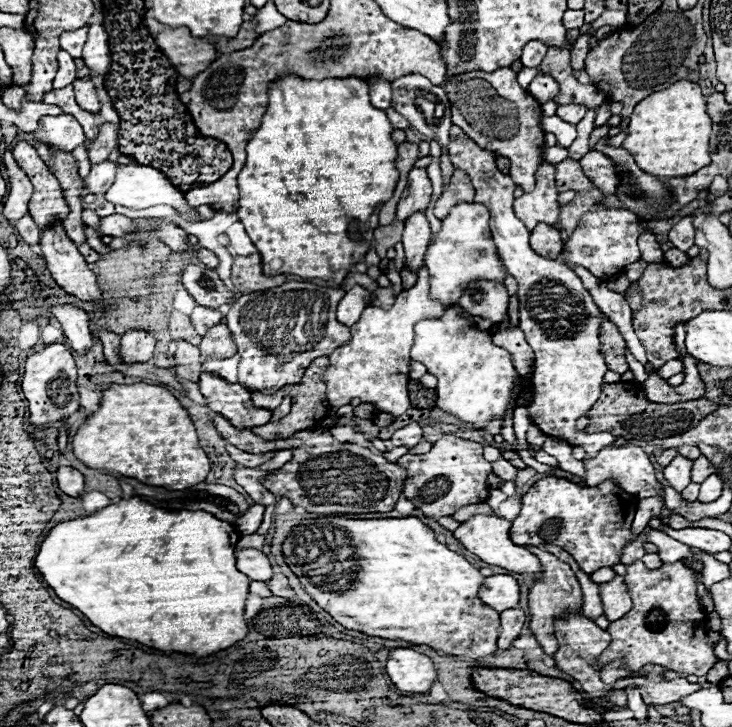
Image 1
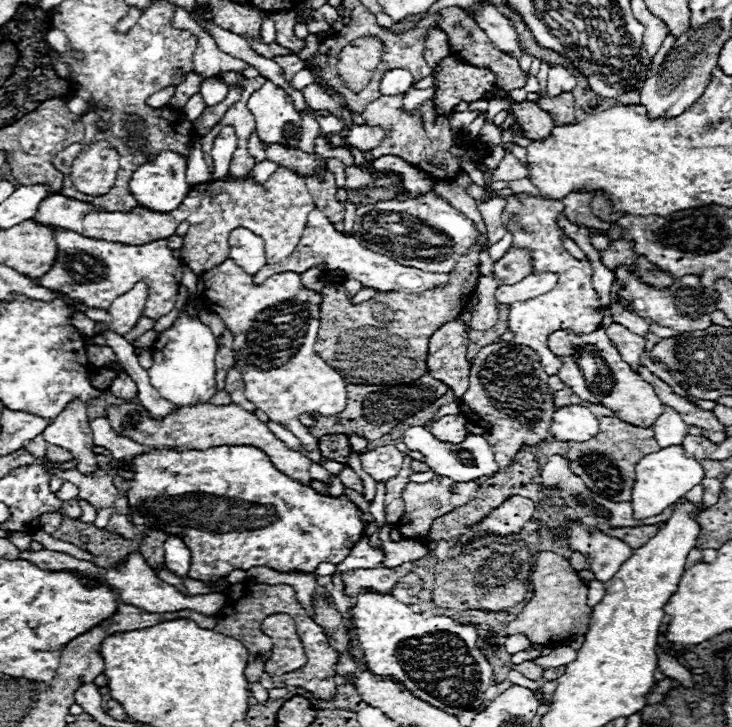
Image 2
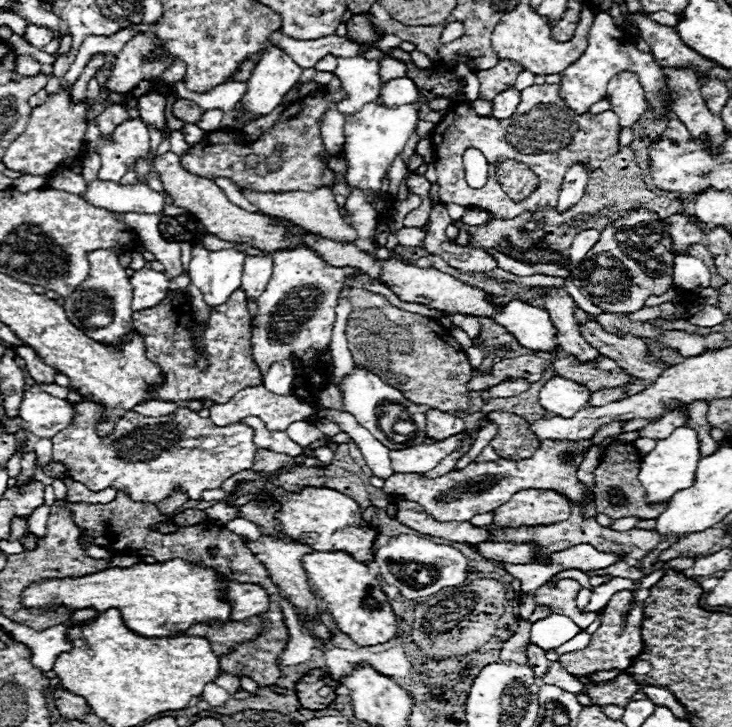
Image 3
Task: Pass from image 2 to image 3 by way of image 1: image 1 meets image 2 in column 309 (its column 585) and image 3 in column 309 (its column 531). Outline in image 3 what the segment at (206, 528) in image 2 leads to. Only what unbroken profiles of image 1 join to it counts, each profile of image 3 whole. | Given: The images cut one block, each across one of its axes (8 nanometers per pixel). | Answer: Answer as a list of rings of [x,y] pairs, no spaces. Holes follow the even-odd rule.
[[[278,488],[274,498],[282,502],[276,518],[282,522],[282,532],[290,538],[314,550],[342,550],[360,562],[374,562],[374,540],[380,532],[362,520],[360,508],[352,498],[330,488],[302,488],[294,494]]]

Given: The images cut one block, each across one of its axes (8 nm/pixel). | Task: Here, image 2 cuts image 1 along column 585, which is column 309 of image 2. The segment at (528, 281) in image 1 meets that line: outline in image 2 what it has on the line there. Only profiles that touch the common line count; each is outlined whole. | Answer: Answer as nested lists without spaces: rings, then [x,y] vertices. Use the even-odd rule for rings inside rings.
[[[232,260],[205,272],[202,279],[207,304],[211,302],[212,311],[234,334],[236,368],[248,374],[242,376],[246,398],[258,410],[266,412],[272,422],[280,422],[290,430],[308,450],[316,450],[318,462],[322,458],[318,438],[300,422],[300,414],[336,416],[348,400],[344,378],[312,348],[320,328],[322,292],[304,288],[298,272],[280,272],[256,286],[252,276]],[[272,306],[276,306],[276,314],[268,314]]]

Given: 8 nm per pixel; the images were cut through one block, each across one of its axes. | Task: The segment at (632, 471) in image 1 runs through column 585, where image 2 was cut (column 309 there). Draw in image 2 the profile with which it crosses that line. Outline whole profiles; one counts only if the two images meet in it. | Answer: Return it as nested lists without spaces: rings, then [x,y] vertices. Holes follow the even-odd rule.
[[[130,400],[120,406],[108,406],[106,416],[114,432],[138,444],[144,444],[150,450],[162,450],[166,446],[182,448],[182,450],[208,450],[208,448],[216,448],[218,444],[254,446],[254,448],[262,448],[262,452],[272,460],[272,464],[276,464],[276,468],[280,468],[280,472],[284,472],[286,476],[292,476],[292,480],[300,480],[302,484],[308,484],[312,480],[308,474],[310,460],[300,452],[290,450],[268,430],[264,422],[258,420],[256,414],[242,410],[238,404],[214,406],[210,402],[198,402],[194,406],[180,406],[178,410],[172,410],[164,418],[152,418],[140,402]]]

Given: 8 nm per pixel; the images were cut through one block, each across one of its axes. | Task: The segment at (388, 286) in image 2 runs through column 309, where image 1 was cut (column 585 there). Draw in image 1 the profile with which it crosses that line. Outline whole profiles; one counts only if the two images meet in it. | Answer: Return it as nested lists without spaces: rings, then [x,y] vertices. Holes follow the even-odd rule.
[[[608,208],[608,210],[588,212],[582,216],[580,226],[574,230],[572,238],[566,242],[564,252],[560,254],[558,260],[562,260],[564,264],[584,266],[596,278],[610,280],[610,278],[614,278],[614,274],[620,274],[624,270],[624,266],[640,260],[638,236],[644,232],[650,232],[648,222],[638,218],[630,210]]]

